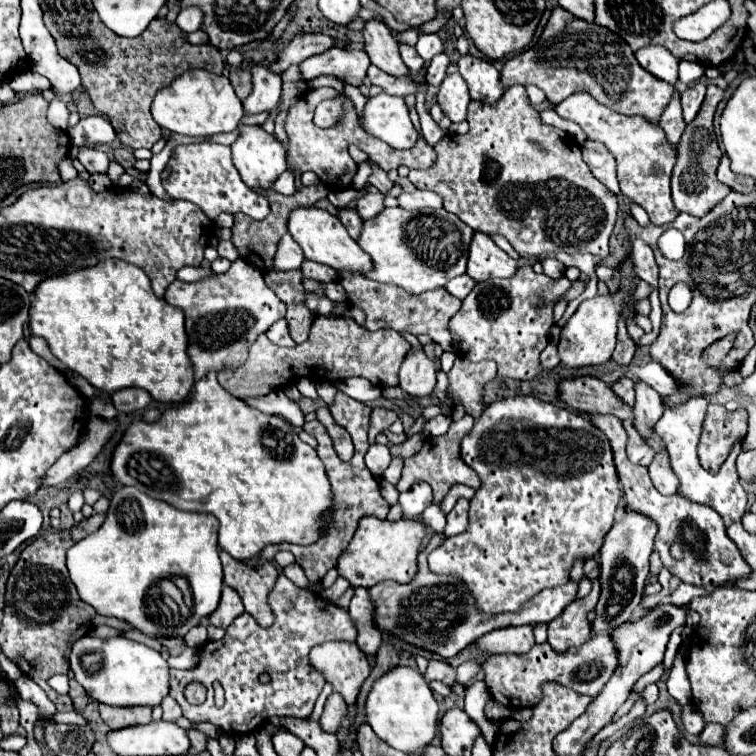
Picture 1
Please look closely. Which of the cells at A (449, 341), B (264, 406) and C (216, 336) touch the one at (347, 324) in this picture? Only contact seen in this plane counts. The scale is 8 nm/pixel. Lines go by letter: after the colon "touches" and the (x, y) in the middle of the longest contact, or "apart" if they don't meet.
A: touches (381, 329)
B: touches (262, 395)
C: touches (247, 355)

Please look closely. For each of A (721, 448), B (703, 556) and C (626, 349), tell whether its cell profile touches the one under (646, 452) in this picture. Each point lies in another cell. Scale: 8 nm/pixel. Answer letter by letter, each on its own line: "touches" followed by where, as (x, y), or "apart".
A: apart
B: touches (625, 449)
C: apart

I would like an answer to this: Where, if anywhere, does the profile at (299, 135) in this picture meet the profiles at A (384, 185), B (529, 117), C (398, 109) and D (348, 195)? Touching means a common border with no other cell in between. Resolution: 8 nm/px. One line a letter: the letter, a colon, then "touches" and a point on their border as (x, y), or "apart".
A: touches (379, 165)
B: touches (427, 167)
C: touches (386, 142)
D: touches (342, 189)

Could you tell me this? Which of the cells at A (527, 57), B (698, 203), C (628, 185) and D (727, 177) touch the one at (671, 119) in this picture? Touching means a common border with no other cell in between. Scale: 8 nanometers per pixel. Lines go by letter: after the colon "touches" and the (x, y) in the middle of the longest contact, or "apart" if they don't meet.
A: touches (665, 107)
B: touches (680, 136)
C: touches (665, 136)
D: apart

